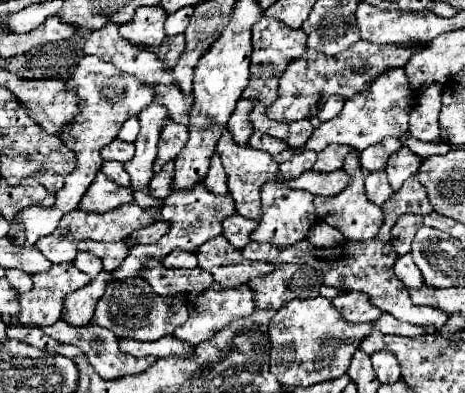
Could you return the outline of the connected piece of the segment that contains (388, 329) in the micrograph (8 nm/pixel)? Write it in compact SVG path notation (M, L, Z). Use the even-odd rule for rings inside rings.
M382 315L376 323L372 323L372 327L376 327L378 331L384 331L384 333L392 333L392 335L404 335L404 337L424 337L426 335L426 329L424 327L418 327L418 325L410 325L410 323L400 323L396 317L392 315Z

